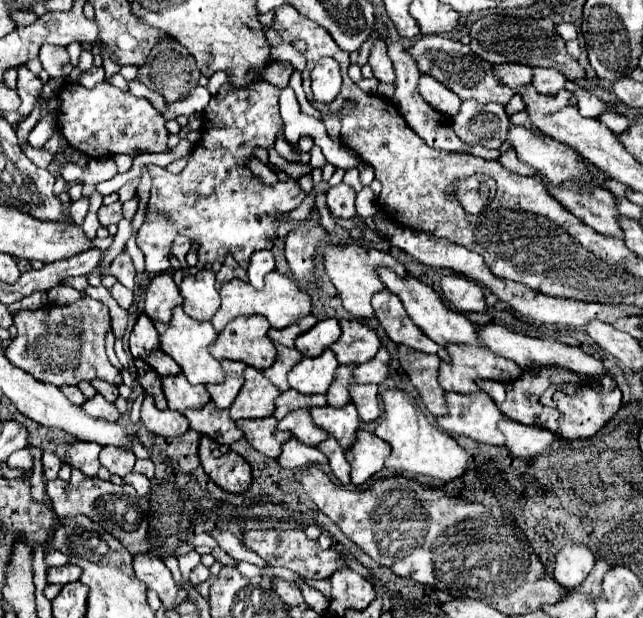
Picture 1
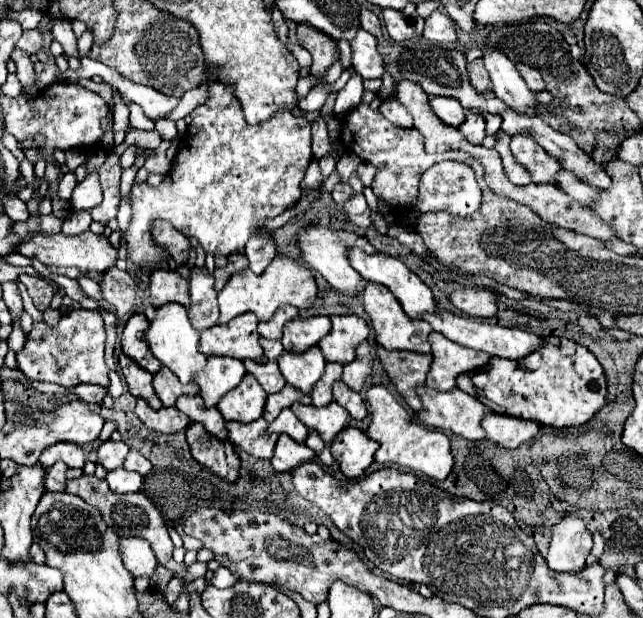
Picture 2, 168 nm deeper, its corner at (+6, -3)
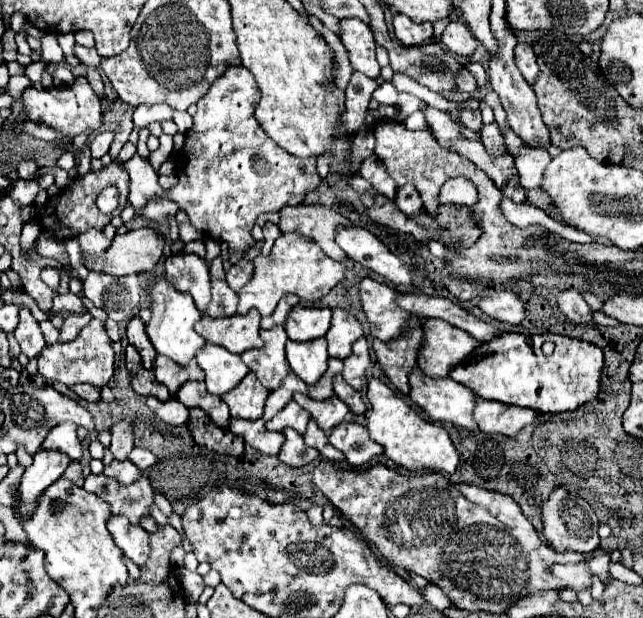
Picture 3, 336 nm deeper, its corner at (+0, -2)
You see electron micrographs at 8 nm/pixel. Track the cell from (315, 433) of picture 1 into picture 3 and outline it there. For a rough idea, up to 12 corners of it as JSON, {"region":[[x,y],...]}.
{"region":[[290,400],[272,420],[268,430],[294,428],[304,434],[310,414]]}

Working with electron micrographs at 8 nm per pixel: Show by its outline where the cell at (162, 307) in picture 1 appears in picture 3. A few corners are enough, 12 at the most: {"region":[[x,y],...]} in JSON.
{"region":[[196,254],[166,258],[166,280],[210,302],[208,262]]}

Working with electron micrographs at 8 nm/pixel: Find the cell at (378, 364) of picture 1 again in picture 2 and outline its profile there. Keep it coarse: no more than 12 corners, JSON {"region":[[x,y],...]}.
{"region":[[368,341],[356,349],[356,359],[344,365],[342,381],[362,391],[372,373]]}

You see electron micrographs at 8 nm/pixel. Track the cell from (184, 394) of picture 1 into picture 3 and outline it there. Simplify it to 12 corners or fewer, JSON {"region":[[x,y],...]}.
{"region":[[166,356],[154,360],[158,382],[172,396],[188,380],[204,380],[196,360],[182,366]]}

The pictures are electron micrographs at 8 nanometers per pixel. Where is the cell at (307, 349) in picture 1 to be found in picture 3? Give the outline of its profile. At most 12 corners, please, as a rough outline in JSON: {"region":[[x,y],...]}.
{"region":[[294,306],[284,322],[290,340],[322,338],[330,308]]}

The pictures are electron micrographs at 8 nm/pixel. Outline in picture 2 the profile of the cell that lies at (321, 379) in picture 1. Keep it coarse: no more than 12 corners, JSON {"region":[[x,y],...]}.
{"region":[[320,347],[284,351],[278,367],[288,385],[310,393],[324,373]]}

